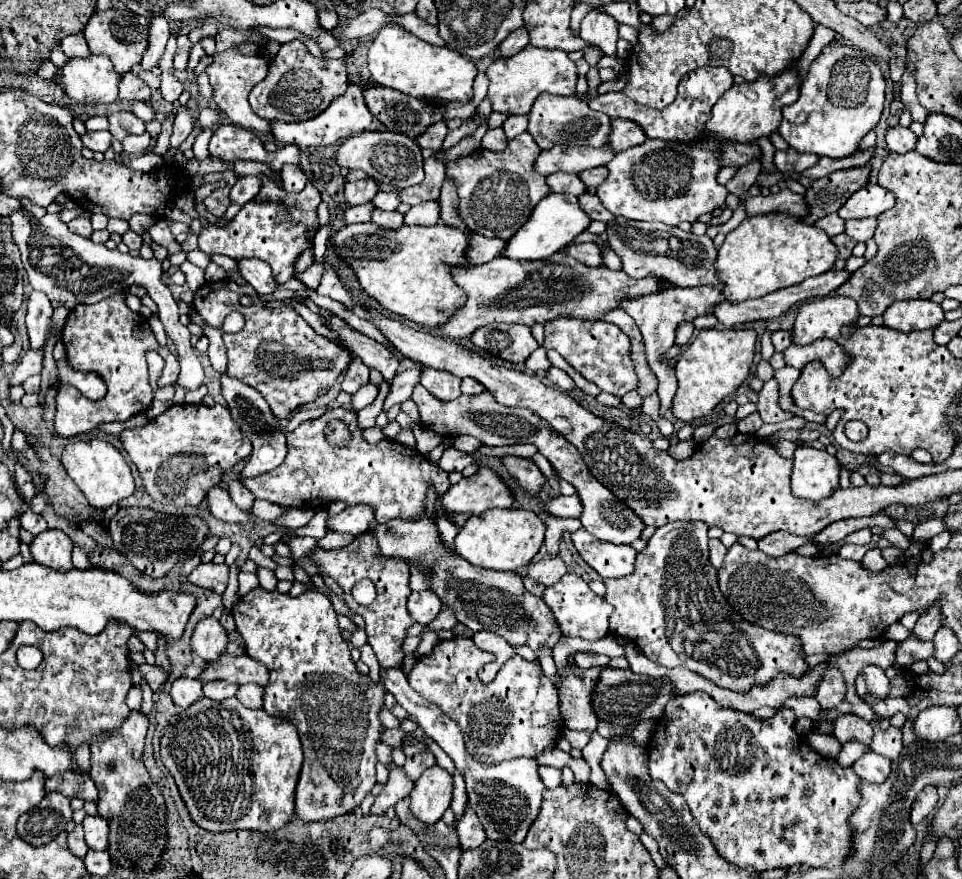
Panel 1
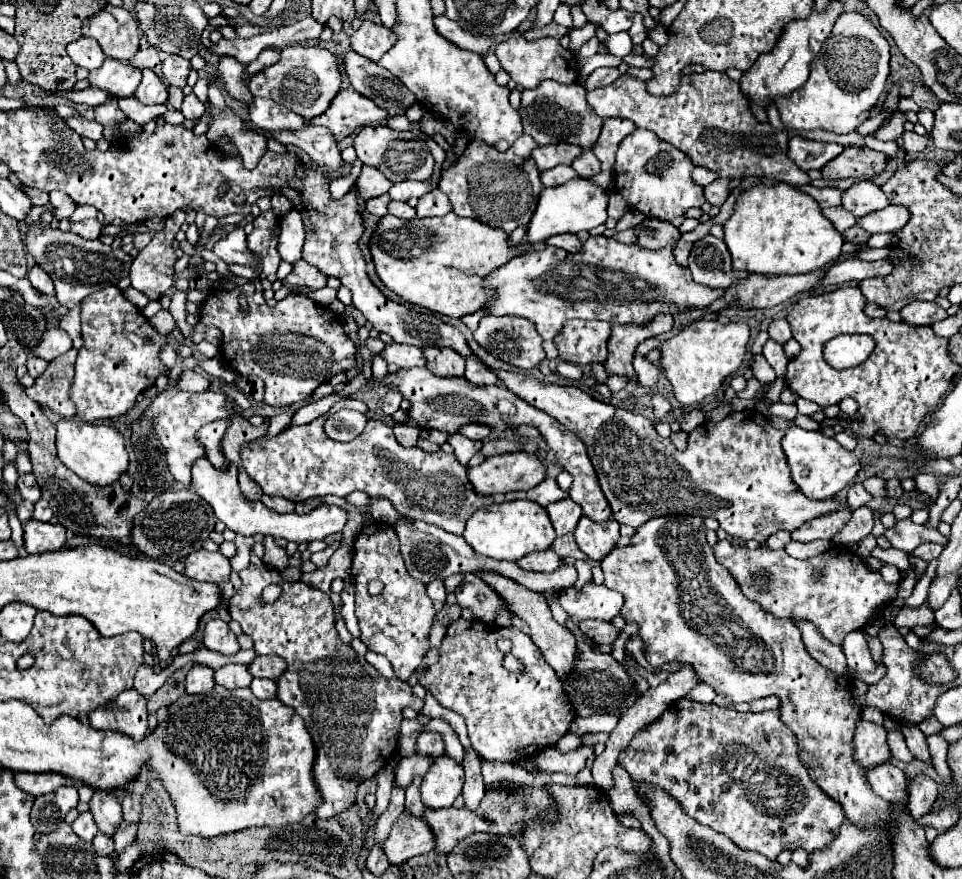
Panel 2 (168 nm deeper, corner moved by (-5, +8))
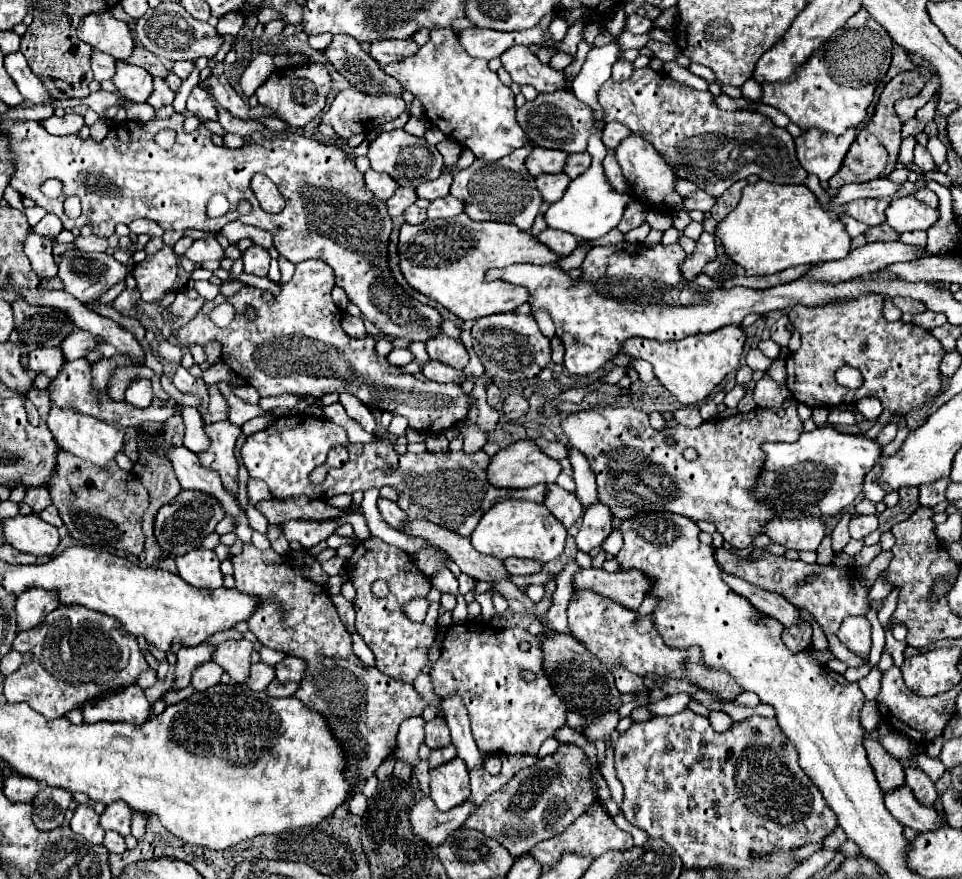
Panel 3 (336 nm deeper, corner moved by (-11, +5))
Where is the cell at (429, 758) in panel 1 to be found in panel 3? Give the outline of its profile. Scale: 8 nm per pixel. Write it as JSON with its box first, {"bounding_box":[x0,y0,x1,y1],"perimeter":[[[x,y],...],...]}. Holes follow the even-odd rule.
{"bounding_box":[424,717,450,749],"perimeter":[[[434,717],[432,721],[426,721],[424,731],[426,731],[424,743],[430,749],[440,749],[440,747],[446,747],[450,743],[450,731],[448,731],[448,725],[442,717]]]}

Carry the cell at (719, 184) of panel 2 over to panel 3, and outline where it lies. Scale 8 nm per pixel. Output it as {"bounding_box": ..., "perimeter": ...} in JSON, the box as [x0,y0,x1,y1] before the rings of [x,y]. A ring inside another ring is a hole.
{"bounding_box":[682,189,716,213],"perimeter":[[[696,189],[696,193],[684,197],[684,201],[682,201],[682,211],[694,211],[694,209],[698,209],[698,211],[706,213],[706,211],[712,209],[714,203],[716,203],[716,201],[712,201],[708,193],[702,193],[700,189]]]}

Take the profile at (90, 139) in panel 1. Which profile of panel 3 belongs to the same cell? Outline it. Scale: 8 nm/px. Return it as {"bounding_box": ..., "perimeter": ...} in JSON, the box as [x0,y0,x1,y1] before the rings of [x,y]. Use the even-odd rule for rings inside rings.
{"bounding_box":[42,113,84,135],"perimeter":[[[66,113],[64,117],[48,117],[42,121],[44,129],[52,135],[76,135],[84,125],[84,117],[78,113]]]}

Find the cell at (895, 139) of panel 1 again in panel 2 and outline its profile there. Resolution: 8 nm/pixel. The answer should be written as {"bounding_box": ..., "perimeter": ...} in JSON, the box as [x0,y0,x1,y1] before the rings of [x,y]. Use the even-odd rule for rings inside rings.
{"bounding_box":[902,130,928,154],"perimeter":[[[912,130],[912,132],[904,132],[904,134],[902,134],[902,140],[904,140],[904,150],[906,150],[908,154],[918,154],[918,152],[922,152],[922,150],[926,148],[926,144],[928,144],[928,136],[920,136],[920,134],[916,134],[914,130]]]}

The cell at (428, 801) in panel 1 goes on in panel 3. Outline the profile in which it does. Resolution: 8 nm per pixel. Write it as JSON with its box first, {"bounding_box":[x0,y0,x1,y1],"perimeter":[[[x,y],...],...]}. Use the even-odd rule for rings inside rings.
{"bounding_box":[430,757,470,811],"perimeter":[[[460,757],[430,769],[430,799],[440,811],[448,811],[470,797],[468,767]]]}

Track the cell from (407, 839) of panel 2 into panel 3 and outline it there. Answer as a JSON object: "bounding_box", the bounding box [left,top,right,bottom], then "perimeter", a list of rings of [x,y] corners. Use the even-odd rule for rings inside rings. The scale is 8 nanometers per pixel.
{"bounding_box":[410,799,476,847],"perimeter":[[[420,799],[410,811],[412,831],[432,847],[438,847],[452,831],[460,829],[474,811],[476,805],[470,799],[450,811],[438,811],[432,799]]]}

